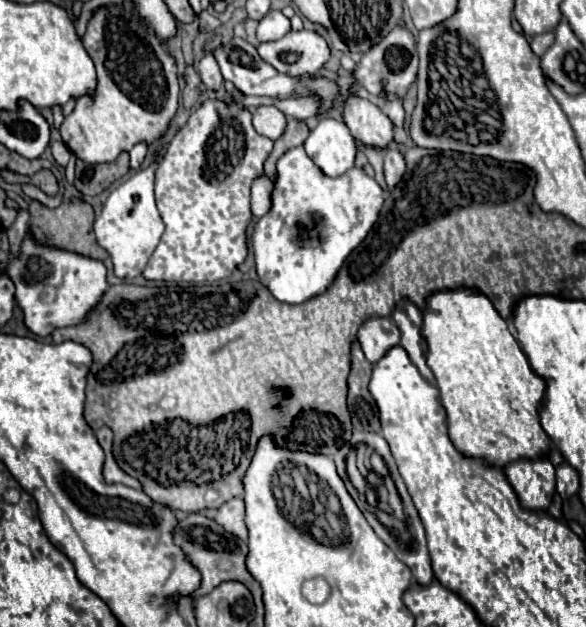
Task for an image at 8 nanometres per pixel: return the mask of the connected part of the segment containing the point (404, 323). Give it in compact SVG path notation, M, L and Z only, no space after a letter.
M402 298L392 312L392 320L400 330L400 346L408 352L412 364L420 370L420 374L428 382L434 382L434 374L426 366L426 342L422 342L422 336L420 336L422 314L418 306L408 298Z

